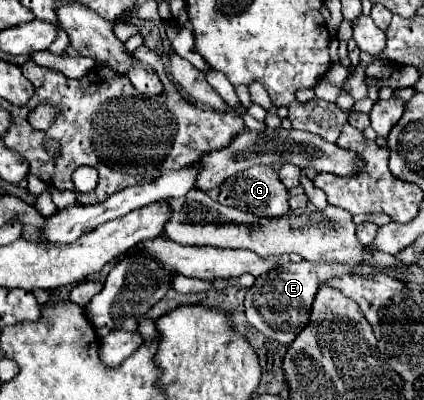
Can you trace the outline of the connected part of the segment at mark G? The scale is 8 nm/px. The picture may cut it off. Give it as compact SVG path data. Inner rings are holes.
M252 166L244 170L242 174L236 174L234 178L226 178L226 182L220 186L218 202L240 208L244 212L252 212L256 216L280 216L288 214L288 190L280 182L278 172L272 166Z

